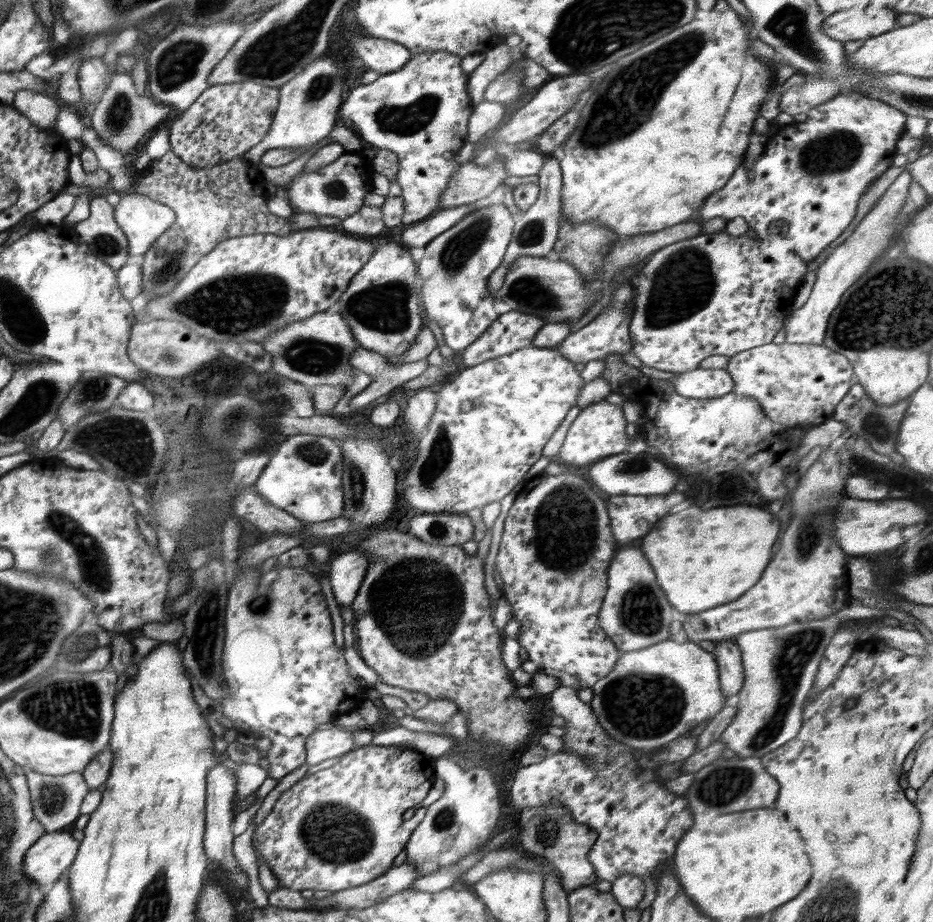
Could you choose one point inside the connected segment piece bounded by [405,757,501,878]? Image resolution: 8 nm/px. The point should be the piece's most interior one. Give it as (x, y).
(465, 816)

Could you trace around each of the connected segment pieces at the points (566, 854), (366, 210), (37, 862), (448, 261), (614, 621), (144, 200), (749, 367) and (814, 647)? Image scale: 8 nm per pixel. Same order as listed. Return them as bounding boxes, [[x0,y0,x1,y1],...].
[[517,806,599,892],[342,205,384,238],[26,828,80,887],[416,203,517,351],[598,548,674,653],[113,189,176,255],[726,341,854,431],[720,599,891,758]]

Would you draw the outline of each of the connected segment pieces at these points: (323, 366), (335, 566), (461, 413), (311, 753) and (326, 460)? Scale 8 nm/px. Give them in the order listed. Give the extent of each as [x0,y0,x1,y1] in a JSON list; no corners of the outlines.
[[262,309,360,388],[330,551,368,606],[400,344,584,514],[305,729,356,766],[253,434,343,523]]

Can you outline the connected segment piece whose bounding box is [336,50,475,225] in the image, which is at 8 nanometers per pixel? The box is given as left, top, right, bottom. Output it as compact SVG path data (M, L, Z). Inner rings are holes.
M444 50L413 54L404 68L381 75L377 81L360 85L350 91L348 98L340 106L340 116L336 116L336 119L342 119L344 122L352 120L354 129L363 139L365 146L375 150L385 148L397 154L399 171L396 182L400 185L404 204L402 224L417 224L439 210L438 197L459 165L456 162L456 153L464 146L468 120L475 107L467 91L468 74L462 70L461 62L462 56Z

